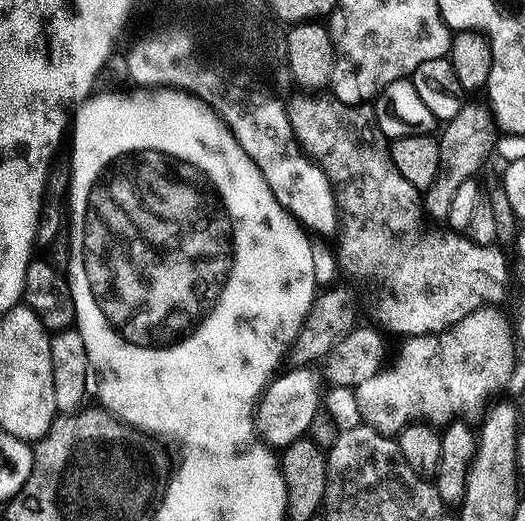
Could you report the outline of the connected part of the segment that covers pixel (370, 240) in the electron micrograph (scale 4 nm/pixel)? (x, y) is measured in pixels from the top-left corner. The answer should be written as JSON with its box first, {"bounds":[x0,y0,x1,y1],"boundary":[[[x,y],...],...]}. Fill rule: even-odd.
{"bounds":[288,93,506,336],"boundary":[[[308,93],[298,94],[302,95],[296,96],[291,103],[288,103],[288,114],[290,116],[290,124],[292,125],[292,133],[296,137],[298,146],[302,148],[303,154],[305,154],[311,162],[317,163],[319,169],[326,174],[333,190],[334,201],[338,207],[337,218],[340,220],[340,226],[336,231],[336,236],[338,235],[339,269],[342,270],[348,278],[355,279],[358,283],[367,283],[368,286],[375,287],[375,289],[378,290],[379,297],[382,298],[370,311],[371,317],[375,319],[373,322],[377,324],[379,328],[395,327],[398,331],[406,330],[405,334],[407,336],[432,335],[445,332],[447,327],[451,327],[453,323],[459,323],[464,317],[468,317],[468,313],[477,311],[479,307],[501,304],[501,299],[506,295],[506,259],[502,256],[503,248],[498,245],[485,247],[479,243],[472,242],[465,234],[449,229],[443,229],[443,231],[441,231],[441,229],[438,228],[441,226],[438,225],[432,225],[436,227],[430,227],[426,231],[425,225],[422,224],[422,217],[424,218],[423,196],[412,185],[408,185],[408,181],[404,181],[404,177],[400,177],[400,169],[396,169],[396,165],[392,165],[390,143],[378,127],[373,106],[342,103],[333,97],[318,99],[322,97]]]}

